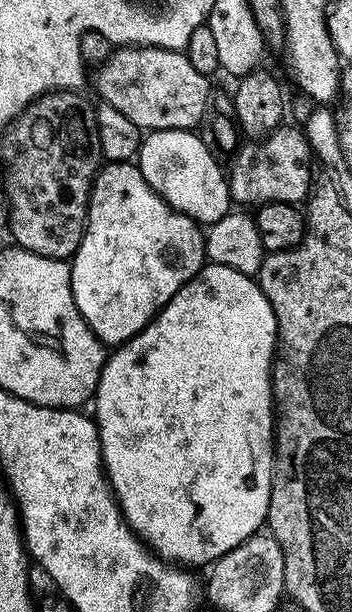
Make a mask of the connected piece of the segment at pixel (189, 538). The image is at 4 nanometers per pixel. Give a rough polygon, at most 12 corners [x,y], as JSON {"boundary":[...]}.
{"boundary":[[208,263],[108,355],[103,466],[155,555],[264,527],[277,325]]}

